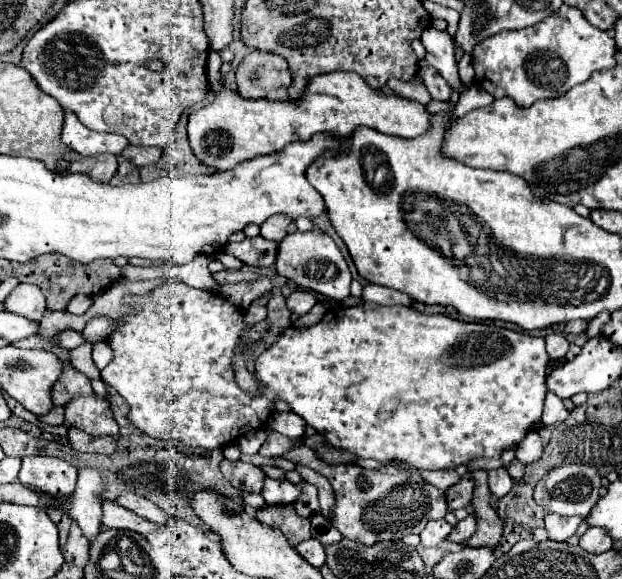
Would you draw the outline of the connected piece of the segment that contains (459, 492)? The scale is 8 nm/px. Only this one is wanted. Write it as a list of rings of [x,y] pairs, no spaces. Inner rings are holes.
[[[473,460],[469,464],[469,472],[463,476],[461,482],[457,482],[455,486],[451,486],[445,494],[447,494],[447,504],[449,504],[449,510],[457,510],[457,508],[465,508],[471,504],[471,498],[473,498],[473,490],[475,490],[475,482],[473,482],[473,476],[471,476],[471,470],[477,470],[481,468],[481,462],[479,460]]]

